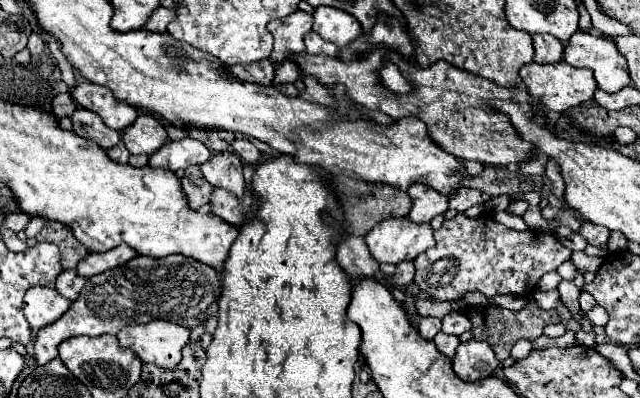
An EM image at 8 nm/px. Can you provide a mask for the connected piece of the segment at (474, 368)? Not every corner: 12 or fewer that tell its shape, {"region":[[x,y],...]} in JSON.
{"region":[[488,343],[458,345],[452,369],[464,381],[490,377],[500,361]]}

